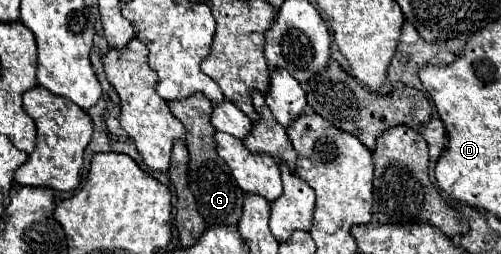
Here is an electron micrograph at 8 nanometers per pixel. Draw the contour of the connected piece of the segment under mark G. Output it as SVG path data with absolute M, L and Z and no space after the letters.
M194 94L194 96L184 98L184 100L168 102L168 108L184 124L184 128L188 132L186 134L186 148L190 152L188 182L190 182L190 190L194 192L198 212L202 214L204 222L208 226L232 226L232 228L236 228L240 222L240 216L242 216L244 192L238 188L236 180L232 178L230 168L216 152L216 142L214 142L216 130L210 122L210 114L214 110L212 102L206 100L202 94Z

